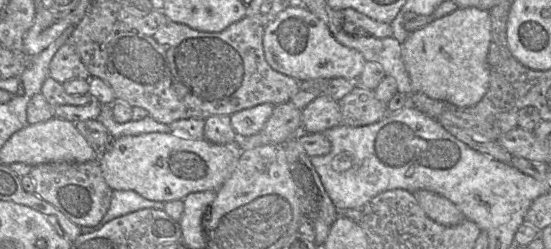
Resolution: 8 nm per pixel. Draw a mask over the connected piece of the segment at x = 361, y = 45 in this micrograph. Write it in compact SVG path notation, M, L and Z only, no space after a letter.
M335 18L333 24L327 28L340 44L357 50L368 62L380 64L385 75L395 79L399 93L407 96L413 93L410 77L401 56L401 43L398 40L394 37L375 38L369 34L348 34Z

